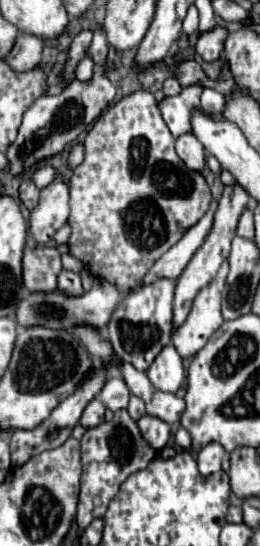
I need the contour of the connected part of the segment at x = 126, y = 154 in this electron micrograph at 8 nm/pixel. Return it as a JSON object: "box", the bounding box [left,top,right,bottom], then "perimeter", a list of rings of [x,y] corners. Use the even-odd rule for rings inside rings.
{"box":[68,90,210,290],"perimeter":[[[138,90],[112,104],[94,124],[84,140],[84,162],[72,172],[70,188],[70,218],[72,228],[68,254],[86,264],[94,276],[108,280],[120,290],[130,290],[140,284],[148,268],[176,244],[184,232],[196,224],[210,208],[210,188],[206,180],[196,180],[196,174],[184,166],[174,150],[174,138],[160,116],[152,92]]]}

